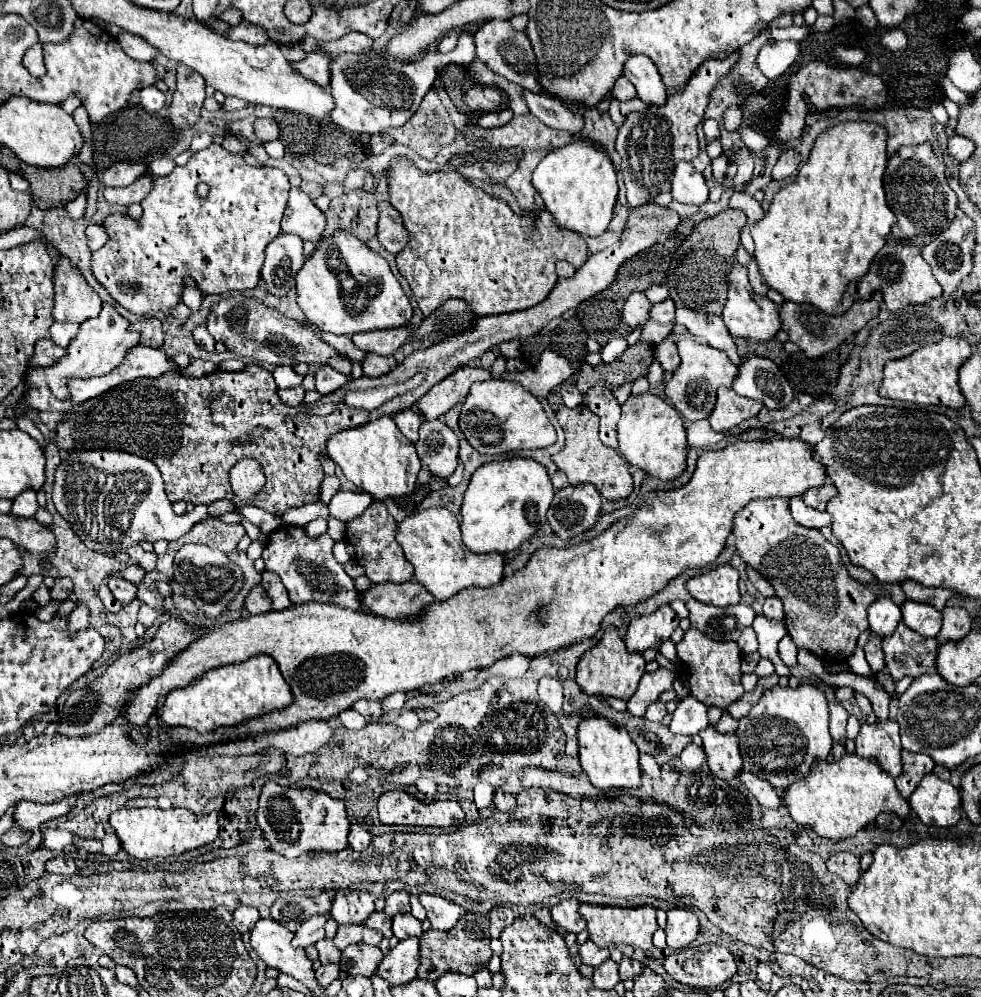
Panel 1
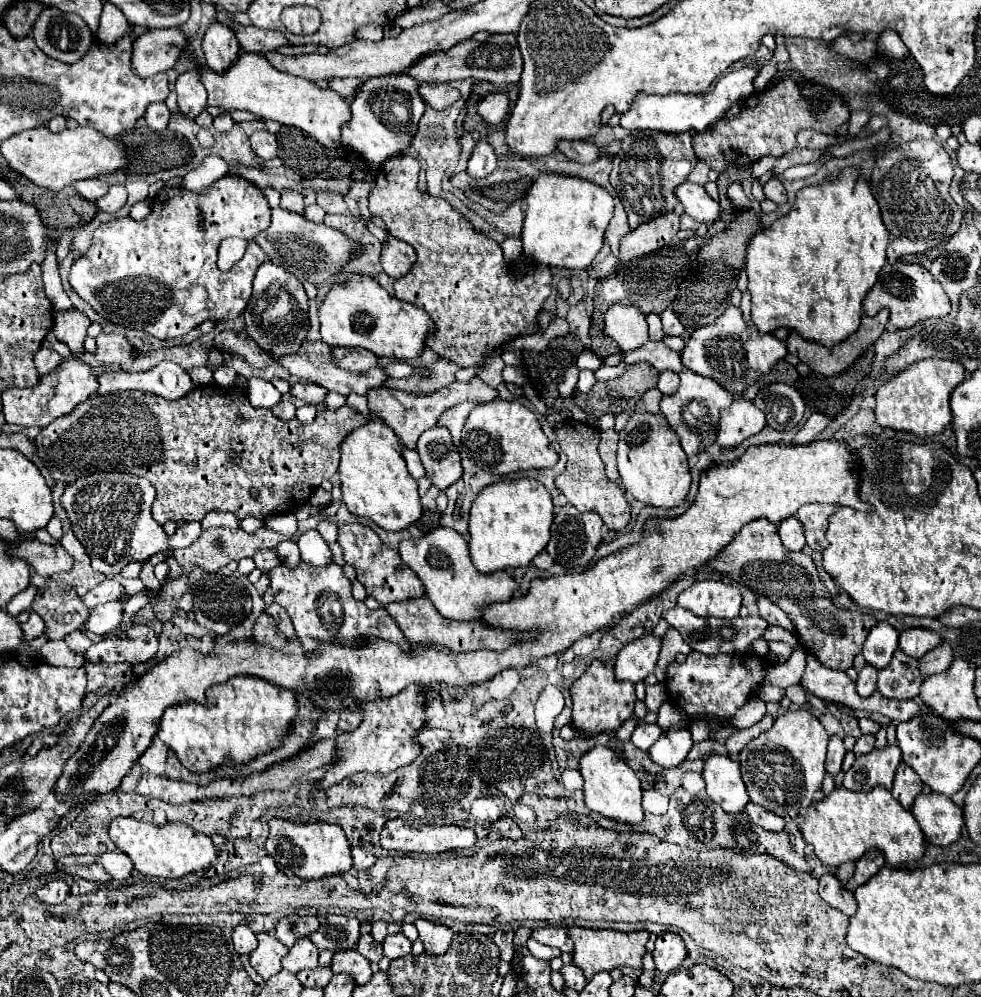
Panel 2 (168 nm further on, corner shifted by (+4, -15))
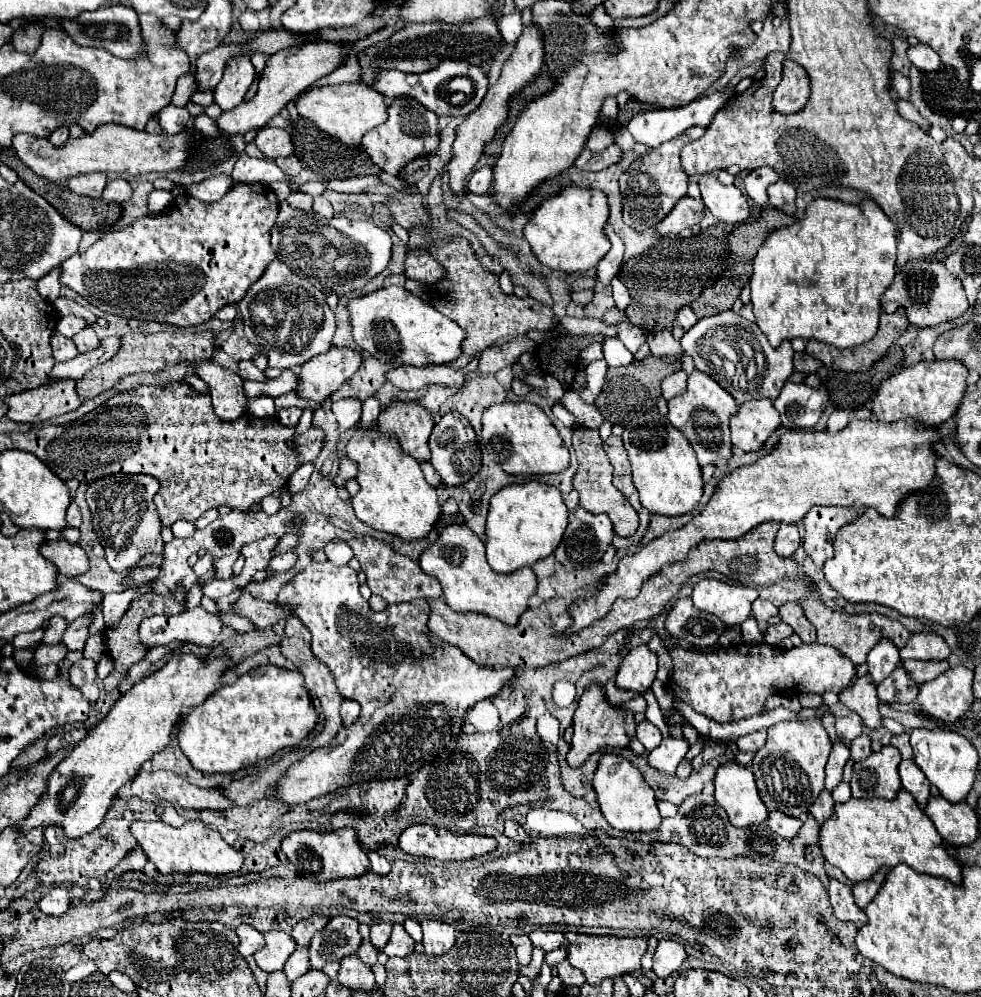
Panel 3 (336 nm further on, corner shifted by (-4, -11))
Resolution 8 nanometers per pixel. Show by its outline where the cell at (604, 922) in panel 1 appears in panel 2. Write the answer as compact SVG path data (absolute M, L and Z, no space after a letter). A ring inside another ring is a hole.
M569 927L567 935L575 943L573 949L573 963L583 971L587 981L593 979L599 971L611 971L617 967L641 967L641 959L645 955L645 943L649 939L647 931L635 931L635 933L621 933L611 929L583 929L583 927Z

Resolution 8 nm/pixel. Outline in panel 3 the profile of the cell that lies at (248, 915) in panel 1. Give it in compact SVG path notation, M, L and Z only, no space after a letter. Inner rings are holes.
M239 925L239 927L235 929L235 933L239 935L239 941L241 941L239 953L241 953L243 957L253 955L255 951L259 951L259 949L265 945L263 933L259 933L257 929L253 929L251 925Z

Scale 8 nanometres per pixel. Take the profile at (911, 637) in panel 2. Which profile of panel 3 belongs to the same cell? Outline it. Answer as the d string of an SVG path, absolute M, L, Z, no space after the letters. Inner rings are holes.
M921 631L921 633L913 633L907 641L907 645L901 649L901 659L947 659L949 657L949 647L945 643L945 639L937 633L929 633L929 631Z

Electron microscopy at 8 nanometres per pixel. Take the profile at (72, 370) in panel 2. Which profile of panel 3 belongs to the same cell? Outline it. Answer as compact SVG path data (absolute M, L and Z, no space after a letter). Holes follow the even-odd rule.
M53 379L53 383L41 385L37 389L23 391L23 393L13 393L7 399L7 405L9 405L7 417L11 421L17 421L17 423L43 423L47 419L69 413L69 411L73 411L73 409L77 409L81 405L81 397L77 395L75 385L77 385L75 379Z

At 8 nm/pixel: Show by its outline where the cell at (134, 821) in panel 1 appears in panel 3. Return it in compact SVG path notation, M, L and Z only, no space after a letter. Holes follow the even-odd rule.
M135 821L131 825L131 835L137 839L147 859L155 863L157 871L163 875L171 873L211 873L225 875L235 873L243 865L243 855L223 841L217 829L203 821L187 821L183 827L171 827L163 821Z

